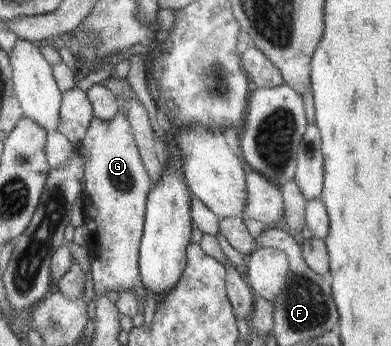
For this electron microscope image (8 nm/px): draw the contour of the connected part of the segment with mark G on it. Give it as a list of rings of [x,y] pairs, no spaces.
[[[119,111],[109,122],[93,117],[85,138],[79,143],[82,155],[86,157],[84,168],[84,207],[86,214],[84,224],[88,228],[97,246],[97,256],[91,261],[92,278],[94,282],[94,300],[99,295],[105,295],[109,290],[135,291],[141,286],[141,275],[138,267],[140,259],[140,242],[144,231],[146,217],[146,202],[152,189],[152,180],[142,163],[134,134],[128,118]]]

